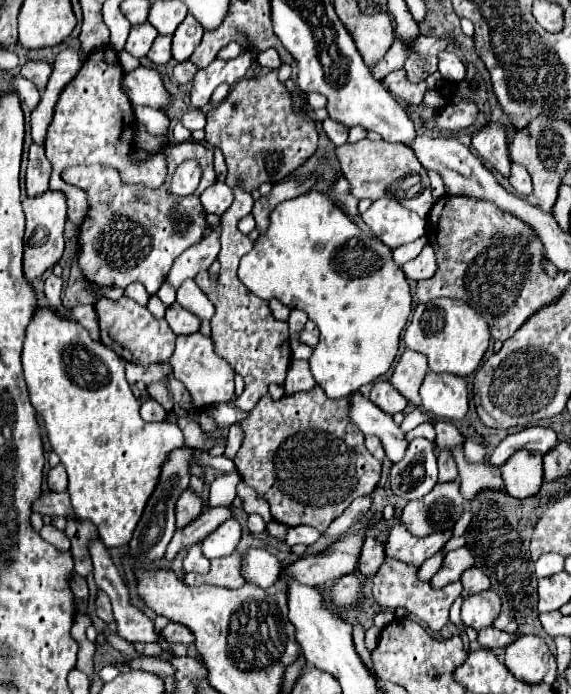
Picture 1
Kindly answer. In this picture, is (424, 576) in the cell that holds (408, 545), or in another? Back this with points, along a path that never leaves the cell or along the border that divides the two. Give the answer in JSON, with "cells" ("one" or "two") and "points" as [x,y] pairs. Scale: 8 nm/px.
{"cells":"two","points":[[418,569],[423,565],[423,562],[426,562],[428,559],[431,559],[431,556],[440,553]]}

